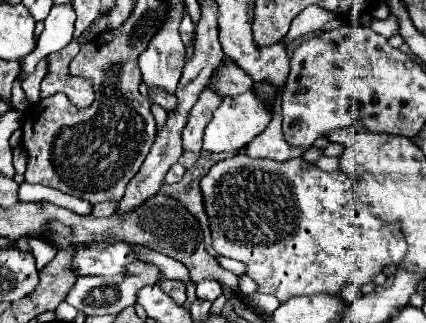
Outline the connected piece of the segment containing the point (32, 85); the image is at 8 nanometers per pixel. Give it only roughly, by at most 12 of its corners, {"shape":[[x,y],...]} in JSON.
{"shape":[[46,58],[22,83],[28,103],[40,99],[40,81],[46,73]]}

